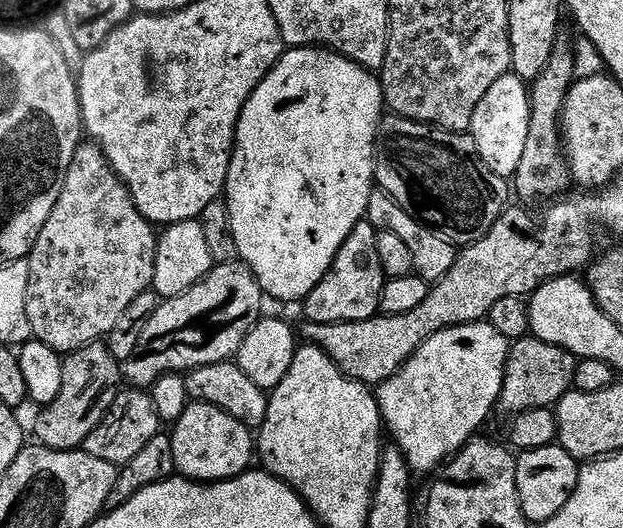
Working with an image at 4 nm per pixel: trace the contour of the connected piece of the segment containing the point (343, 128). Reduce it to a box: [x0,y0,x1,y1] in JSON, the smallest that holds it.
[224,48,384,301]

